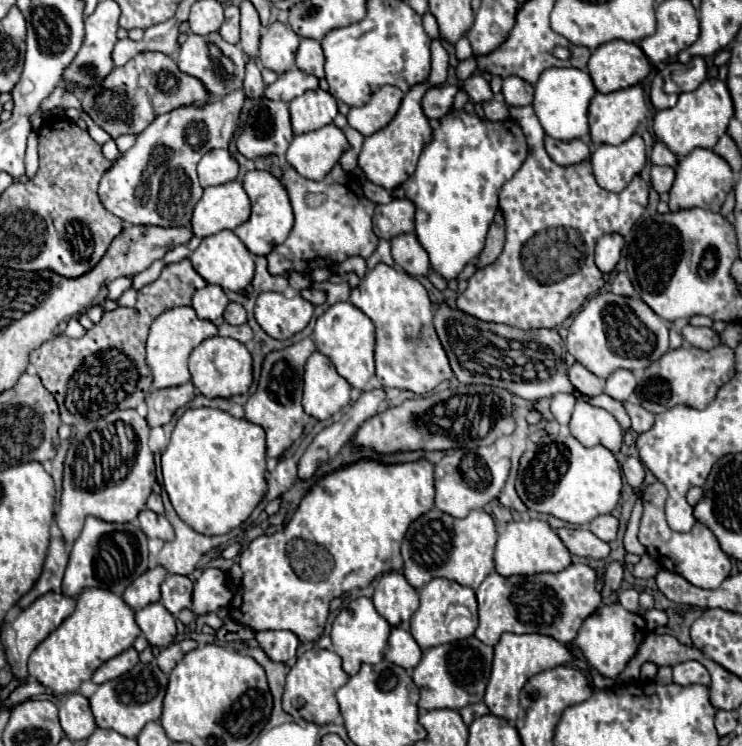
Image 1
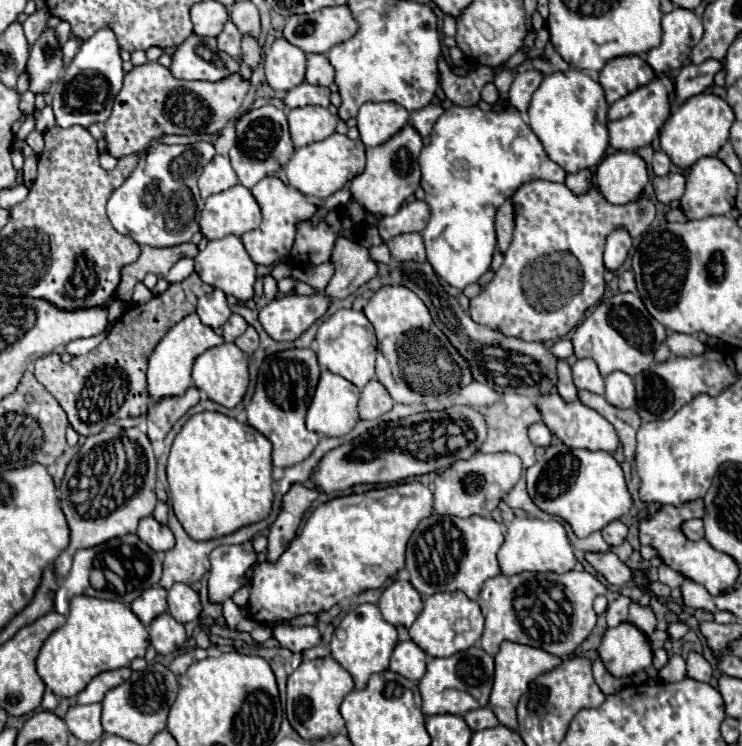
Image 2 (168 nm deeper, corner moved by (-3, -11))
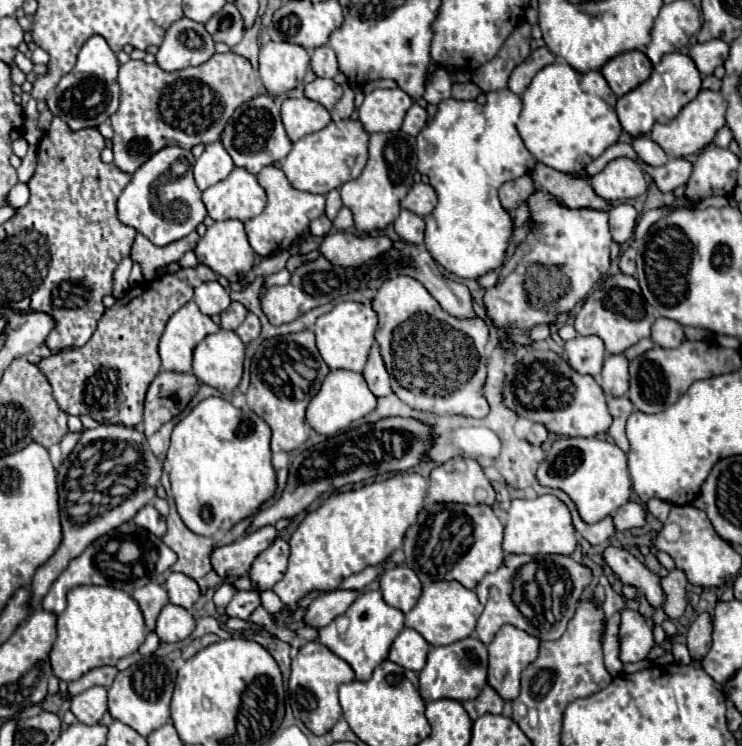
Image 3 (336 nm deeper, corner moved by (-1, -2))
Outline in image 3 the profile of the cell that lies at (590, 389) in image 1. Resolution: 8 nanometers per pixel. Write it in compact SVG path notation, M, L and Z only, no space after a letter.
M577 335L575 339L565 343L565 353L567 353L569 365L577 373L591 375L591 377L599 379L603 359L605 359L605 347L603 347L603 341L599 337L595 337L595 335L579 337Z

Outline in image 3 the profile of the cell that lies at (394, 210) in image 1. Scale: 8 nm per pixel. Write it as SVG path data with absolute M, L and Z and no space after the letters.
M415 183L411 187L411 191L403 197L401 207L419 215L419 217L425 217L433 211L435 203L437 203L437 195L435 195L433 187L427 183Z

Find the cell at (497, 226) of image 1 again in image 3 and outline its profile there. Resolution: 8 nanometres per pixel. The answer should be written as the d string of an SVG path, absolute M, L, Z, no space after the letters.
M519 177L515 181L507 181L503 183L503 187L499 189L499 199L505 211L515 211L519 205L523 205L527 201L527 197L533 191L533 183L531 177Z

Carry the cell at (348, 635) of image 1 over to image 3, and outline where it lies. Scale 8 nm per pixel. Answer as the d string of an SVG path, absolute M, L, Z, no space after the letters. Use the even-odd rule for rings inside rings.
M365 591L361 593L355 603L347 609L347 612L335 618L331 625L319 629L319 643L323 643L325 647L329 647L335 655L339 655L343 661L347 661L351 665L351 669L355 671L357 681L367 681L371 677L371 671L383 663L387 659L387 651L395 639L395 635L399 635L399 631L405 627L403 625L405 615L395 609L389 607L379 591ZM338 618L347 618L348 629L345 632L338 631L336 625Z

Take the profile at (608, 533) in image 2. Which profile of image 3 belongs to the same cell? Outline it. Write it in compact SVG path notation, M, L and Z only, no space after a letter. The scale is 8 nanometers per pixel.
M629 501L623 507L619 507L613 515L613 525L617 531L633 529L633 527L643 527L645 525L645 511L641 505Z

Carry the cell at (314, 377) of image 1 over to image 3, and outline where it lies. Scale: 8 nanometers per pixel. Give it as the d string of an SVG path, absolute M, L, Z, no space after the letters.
M333 369L333 371L329 371L319 393L311 399L311 403L307 407L307 423L317 433L331 437L331 435L337 435L339 431L343 431L349 423L371 413L375 409L375 403L377 403L377 397L369 391L361 373L345 371L345 369Z

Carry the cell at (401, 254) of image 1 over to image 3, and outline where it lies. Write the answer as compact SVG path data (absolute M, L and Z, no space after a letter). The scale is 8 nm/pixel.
M401 209L399 217L393 221L393 229L403 241L413 245L423 245L423 231L425 231L423 217L417 217L415 213Z

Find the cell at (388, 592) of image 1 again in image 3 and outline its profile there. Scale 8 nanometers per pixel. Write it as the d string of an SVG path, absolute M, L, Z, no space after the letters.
M397 565L383 571L381 593L387 605L409 613L421 595L421 581L407 565Z

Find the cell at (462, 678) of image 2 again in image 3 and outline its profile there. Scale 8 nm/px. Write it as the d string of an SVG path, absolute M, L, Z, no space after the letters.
M467 637L445 647L433 647L427 665L419 673L419 693L425 701L475 699L487 683L487 647L477 637Z

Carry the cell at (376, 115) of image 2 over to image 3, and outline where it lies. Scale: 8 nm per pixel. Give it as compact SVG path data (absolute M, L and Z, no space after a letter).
M399 87L375 89L365 95L359 107L359 121L367 133L399 131L407 109L413 105L411 97Z

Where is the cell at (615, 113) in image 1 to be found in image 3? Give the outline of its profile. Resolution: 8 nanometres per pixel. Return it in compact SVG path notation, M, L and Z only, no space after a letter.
M683 53L665 55L647 81L643 81L641 85L637 85L635 89L631 89L629 93L625 93L623 97L617 99L615 111L617 111L619 123L629 137L645 135L651 131L655 121L659 121L659 123L671 121L681 111L683 105L687 105L691 99L695 99L699 89L701 89L701 75L699 75L695 63Z

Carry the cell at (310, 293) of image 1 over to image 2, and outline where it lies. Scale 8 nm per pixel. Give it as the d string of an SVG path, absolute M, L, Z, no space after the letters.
M345 236L335 240L331 264L335 266L335 274L325 288L325 294L333 300L353 294L377 274L377 262L369 256L369 250L359 240L349 240Z

